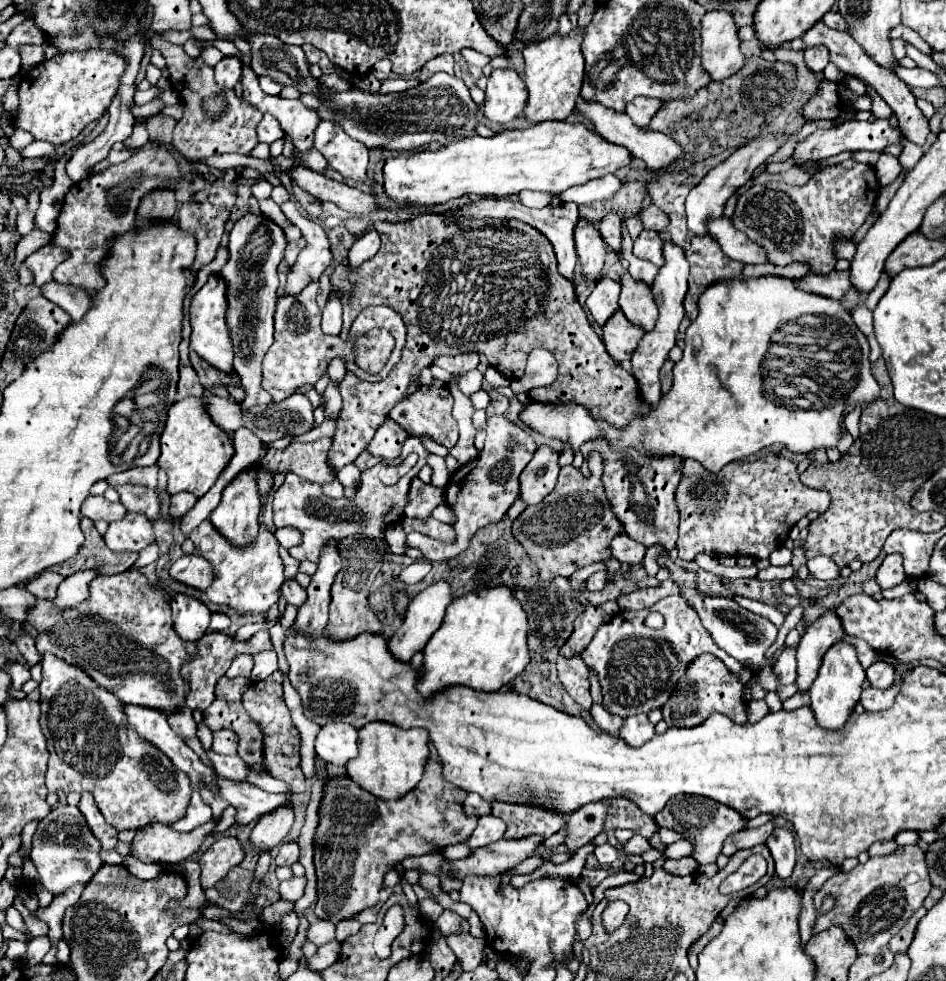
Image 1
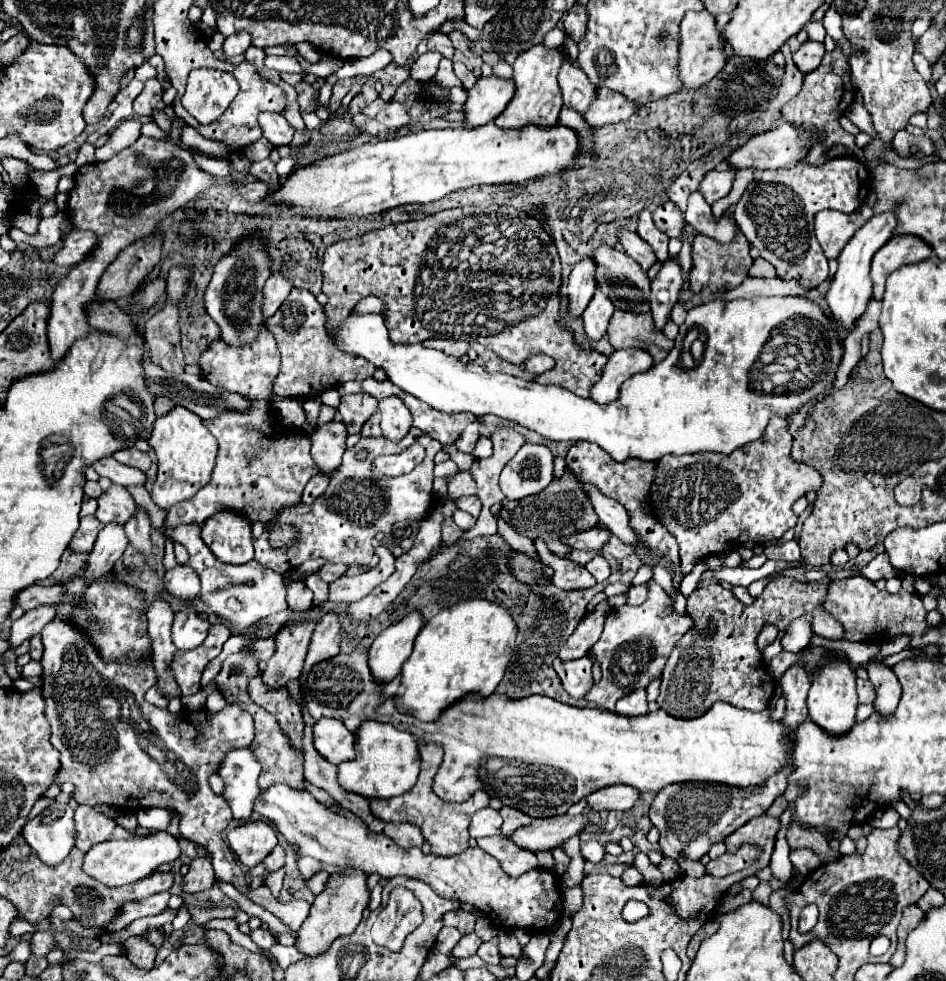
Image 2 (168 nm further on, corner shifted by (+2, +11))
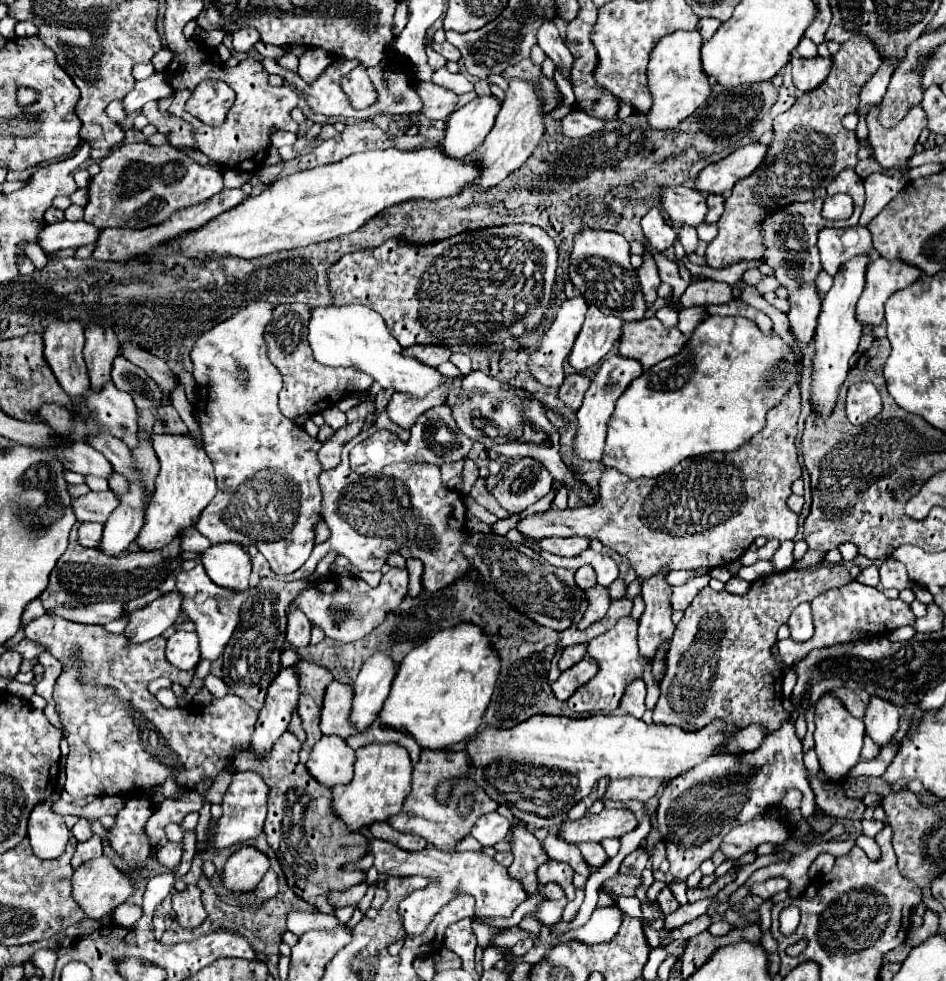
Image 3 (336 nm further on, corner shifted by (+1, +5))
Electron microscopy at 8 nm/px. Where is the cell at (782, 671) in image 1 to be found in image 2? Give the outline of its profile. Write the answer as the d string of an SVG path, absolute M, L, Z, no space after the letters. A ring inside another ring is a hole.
M808 615L798 617L790 623L790 627L782 637L782 651L798 653L806 645L810 645L810 637L812 637L812 619Z

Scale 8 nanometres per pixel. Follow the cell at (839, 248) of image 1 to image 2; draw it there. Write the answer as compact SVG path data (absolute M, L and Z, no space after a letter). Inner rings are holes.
M870 207L856 209L854 213L846 215L842 211L824 209L816 213L816 237L826 253L828 259L836 259L844 245L852 239L852 235L872 217Z

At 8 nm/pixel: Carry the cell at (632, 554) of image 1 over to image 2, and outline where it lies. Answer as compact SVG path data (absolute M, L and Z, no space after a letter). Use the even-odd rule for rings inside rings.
M594 527L582 533L576 533L574 537L568 537L568 545L572 545L574 549L602 549L608 539L610 539L610 531L606 527Z

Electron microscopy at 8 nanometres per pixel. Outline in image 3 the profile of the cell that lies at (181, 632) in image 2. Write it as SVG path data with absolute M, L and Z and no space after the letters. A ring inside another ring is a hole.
M175 631L165 645L165 659L183 671L191 671L199 663L199 639L195 639L195 633L187 631Z

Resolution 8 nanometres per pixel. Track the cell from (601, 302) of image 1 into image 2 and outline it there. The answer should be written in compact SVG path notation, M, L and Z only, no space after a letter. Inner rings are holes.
M596 289L594 297L590 299L588 307L582 313L586 335L590 339L600 339L606 333L612 313L614 313L614 303L600 289Z

